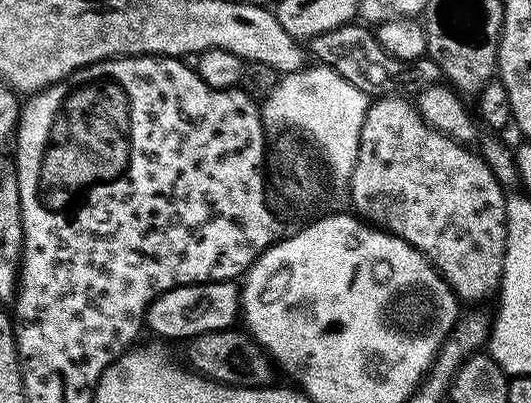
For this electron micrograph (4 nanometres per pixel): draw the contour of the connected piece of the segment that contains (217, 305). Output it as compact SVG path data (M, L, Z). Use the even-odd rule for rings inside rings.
M212 280L206 284L184 284L155 297L145 312L144 323L157 336L185 342L208 332L232 329L240 316L241 288L232 280Z

